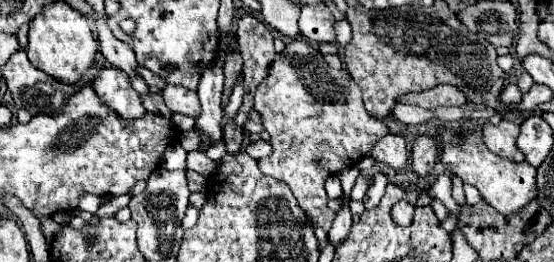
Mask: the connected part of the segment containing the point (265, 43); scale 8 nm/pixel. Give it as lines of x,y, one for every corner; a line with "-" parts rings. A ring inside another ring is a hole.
242,16
238,22
236,38
240,44
240,54
244,58
242,74
244,74
244,104
238,110
238,114
230,120
234,128
242,128
248,120
248,112
252,108
252,96
254,90
264,82
270,62
274,62
274,44
272,44
272,34
270,28
260,22
254,16

